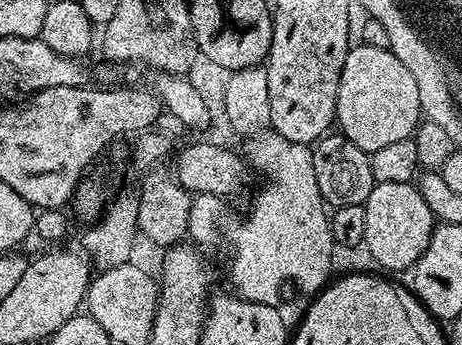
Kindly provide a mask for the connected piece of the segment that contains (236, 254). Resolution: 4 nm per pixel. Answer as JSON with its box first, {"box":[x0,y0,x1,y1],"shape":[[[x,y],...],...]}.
{"box":[187,145,334,308],"shape":[[[300,145],[295,149],[284,149],[288,151],[272,151],[260,163],[260,169],[268,178],[268,184],[260,191],[260,196],[256,199],[256,204],[252,207],[252,212],[249,213],[245,219],[239,219],[236,215],[231,215],[228,212],[228,207],[223,198],[218,195],[211,195],[210,193],[202,193],[202,209],[200,209],[200,219],[194,223],[196,227],[188,227],[187,238],[200,239],[203,235],[212,235],[215,231],[220,231],[224,227],[224,231],[228,234],[228,243],[232,246],[232,283],[235,294],[242,299],[248,299],[251,303],[261,303],[262,305],[270,305],[271,307],[279,308],[280,304],[280,290],[283,289],[287,283],[293,283],[302,294],[312,297],[317,294],[329,282],[330,276],[328,274],[332,271],[332,251],[334,252],[334,244],[332,242],[332,225],[330,222],[329,212],[326,210],[324,198],[318,193],[318,181],[314,181],[314,165],[312,164],[312,153],[307,146]]]}

